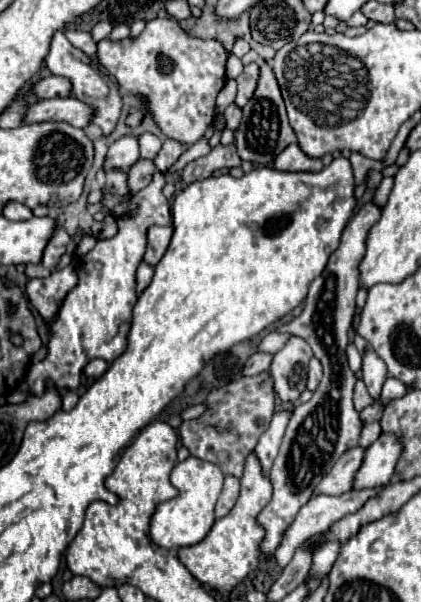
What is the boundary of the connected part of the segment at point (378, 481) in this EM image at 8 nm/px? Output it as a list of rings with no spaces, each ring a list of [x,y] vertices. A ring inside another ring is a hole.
[[[382,434],[370,448],[366,448],[364,462],[354,476],[354,490],[384,488],[392,482],[394,466],[402,452],[402,444],[394,434]]]

